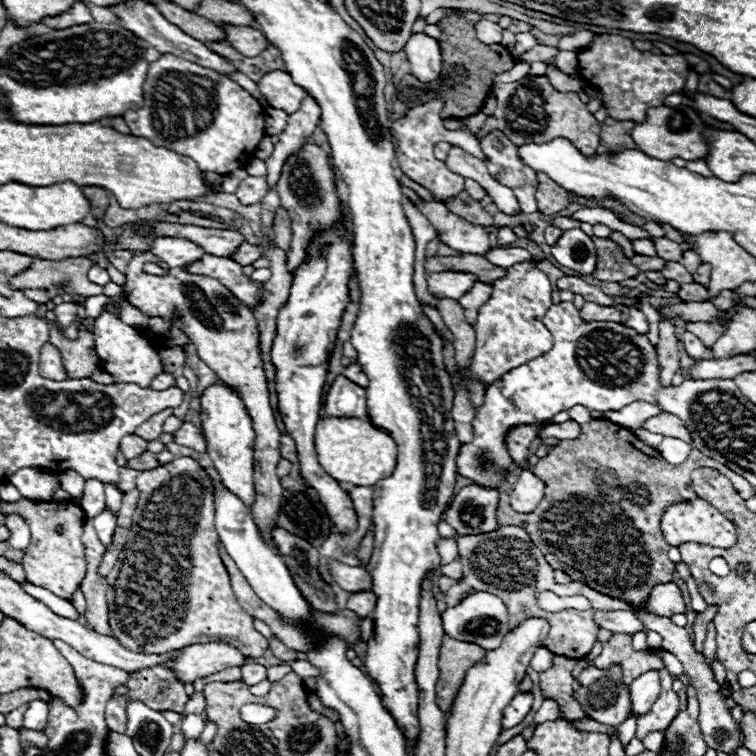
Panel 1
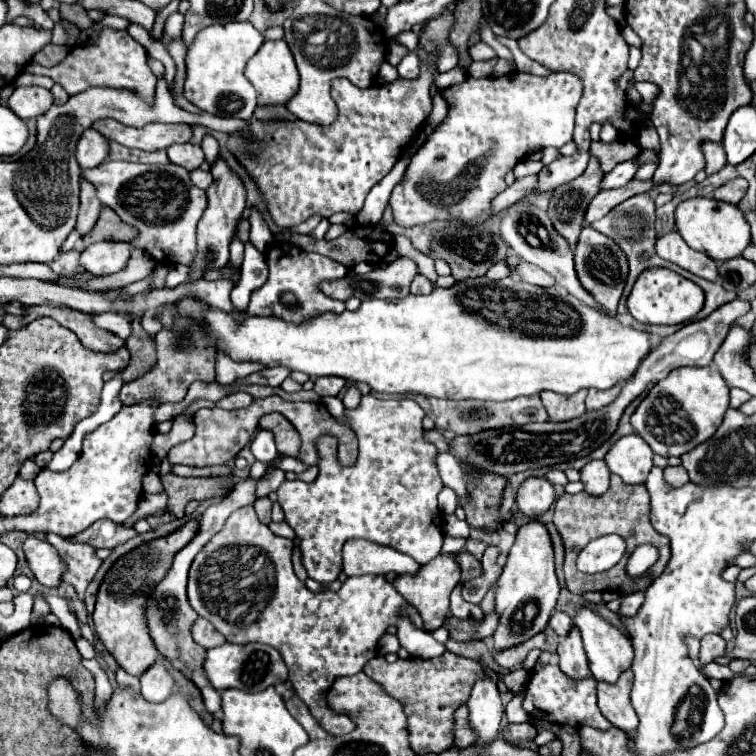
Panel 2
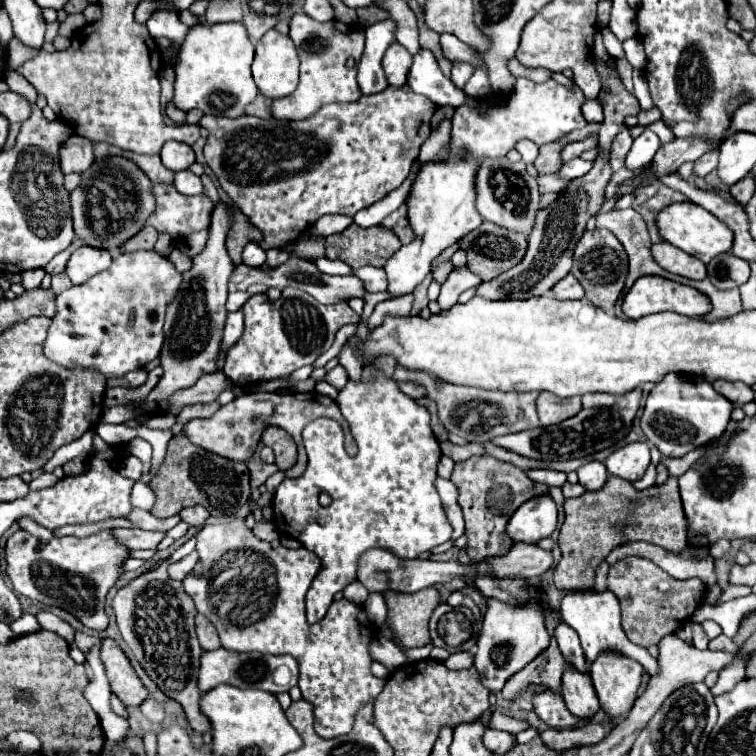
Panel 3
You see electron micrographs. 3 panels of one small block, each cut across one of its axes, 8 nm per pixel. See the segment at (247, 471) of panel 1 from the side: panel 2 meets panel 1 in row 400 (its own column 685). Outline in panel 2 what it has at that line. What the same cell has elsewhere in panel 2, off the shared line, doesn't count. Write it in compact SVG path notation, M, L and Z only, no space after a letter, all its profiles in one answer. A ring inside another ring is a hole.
M692 198L676 206L676 230L684 242L698 252L708 254L716 262L730 260L740 256L742 250L750 244L750 226L744 220L744 214L738 206L718 202L714 198Z

